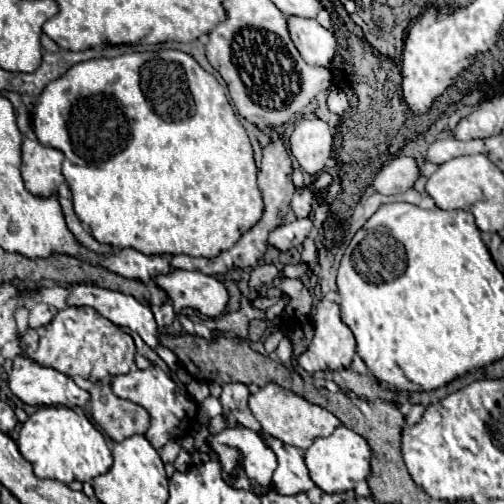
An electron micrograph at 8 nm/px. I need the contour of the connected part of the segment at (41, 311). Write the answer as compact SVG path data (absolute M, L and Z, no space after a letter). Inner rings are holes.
M36 303L32 309L30 309L30 327L42 327L46 323L50 323L54 319L54 315L58 313L56 307L50 307L46 303Z

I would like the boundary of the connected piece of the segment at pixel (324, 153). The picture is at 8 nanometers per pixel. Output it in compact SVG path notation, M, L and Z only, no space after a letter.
M318 117L300 119L290 137L290 151L300 163L300 169L308 175L324 171L326 161L332 157L332 133L330 127Z

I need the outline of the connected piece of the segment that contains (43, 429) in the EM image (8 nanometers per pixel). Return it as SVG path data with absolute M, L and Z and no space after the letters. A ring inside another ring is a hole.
M40 407L34 415L28 417L28 421L20 429L20 439L18 439L18 449L28 459L34 467L34 475L40 479L56 479L62 483L72 483L74 479L78 481L92 481L94 477L106 473L112 467L112 455L106 445L104 435L88 421L86 415L78 415L76 411L68 407Z

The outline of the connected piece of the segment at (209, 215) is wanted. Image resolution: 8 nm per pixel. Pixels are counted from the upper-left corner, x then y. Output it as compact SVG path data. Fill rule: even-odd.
M162 49L162 51L146 51L146 53L124 53L118 57L100 57L100 59L90 59L82 61L74 67L70 67L62 77L50 81L44 91L40 93L38 101L32 107L32 127L42 145L54 147L64 153L64 165L62 173L66 177L66 183L72 191L72 203L78 219L86 223L100 243L108 243L112 247L134 247L146 255L190 255L190 257L216 257L218 253L230 249L242 233L246 233L260 217L262 217L262 193L256 185L256 163L252 157L252 145L246 129L238 121L232 105L228 103L228 97L222 89L222 85L216 81L214 75L206 73L192 55L176 51L176 49ZM174 67L182 67L186 73L186 83L188 91L194 99L194 115L186 117L182 115L182 109L174 109L174 101L180 97L180 81L174 83Z

